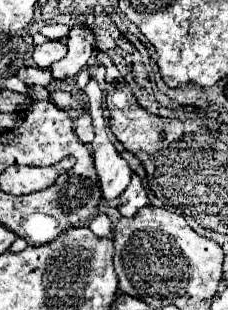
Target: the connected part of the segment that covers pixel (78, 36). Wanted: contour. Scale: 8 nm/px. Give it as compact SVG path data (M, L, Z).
M78 23L70 29L66 45L68 45L66 57L50 65L52 77L56 79L74 77L88 63L94 49L94 31L84 23Z

